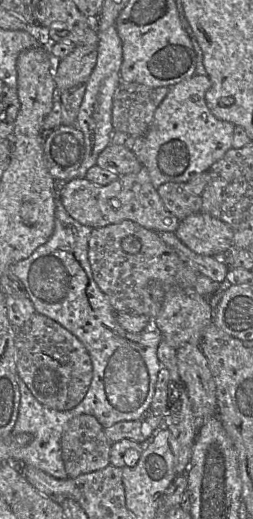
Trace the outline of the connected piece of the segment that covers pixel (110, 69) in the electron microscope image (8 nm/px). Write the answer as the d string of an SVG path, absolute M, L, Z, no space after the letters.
M115 25L109 26L106 30L97 33L97 35L96 63L85 83L85 92L75 122L75 126L84 136L85 155L80 167L68 177L69 180L86 177L87 170L96 165L98 155L111 143L115 131L112 125L112 101L113 94L121 81L119 72L122 63L122 41Z

